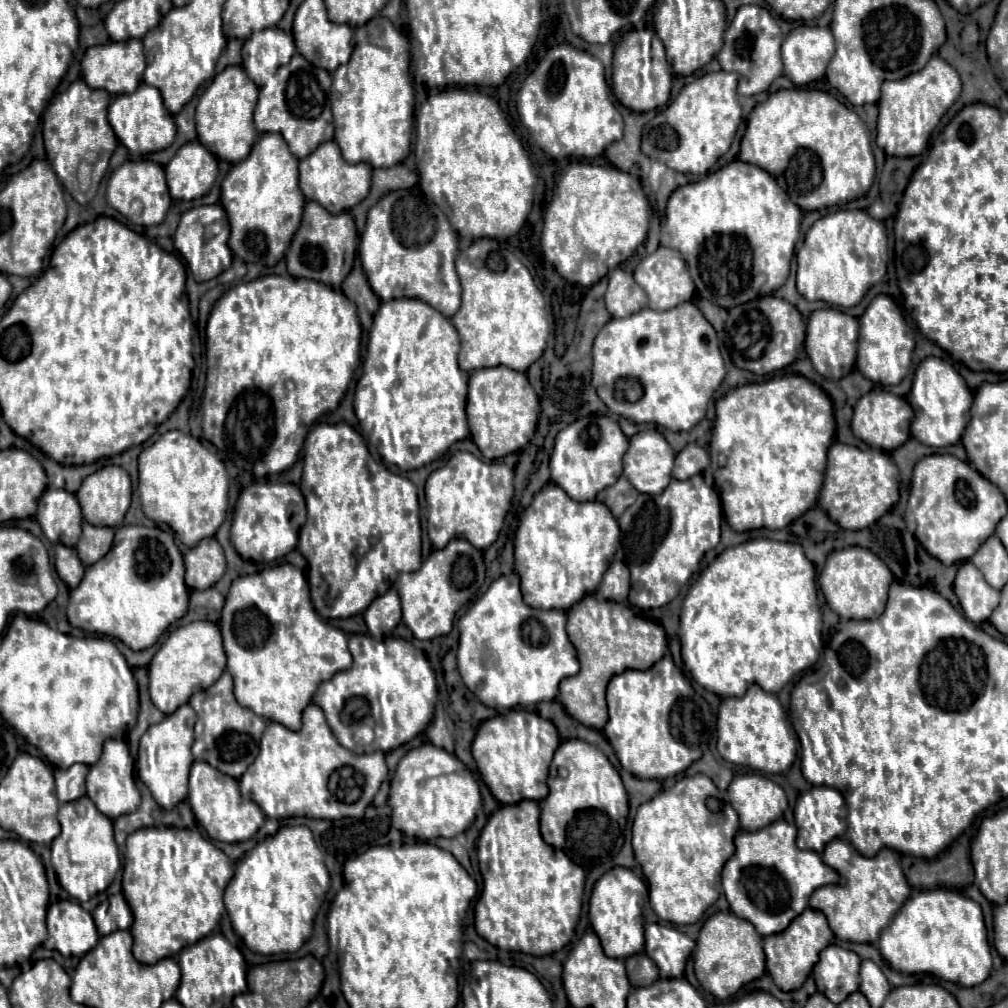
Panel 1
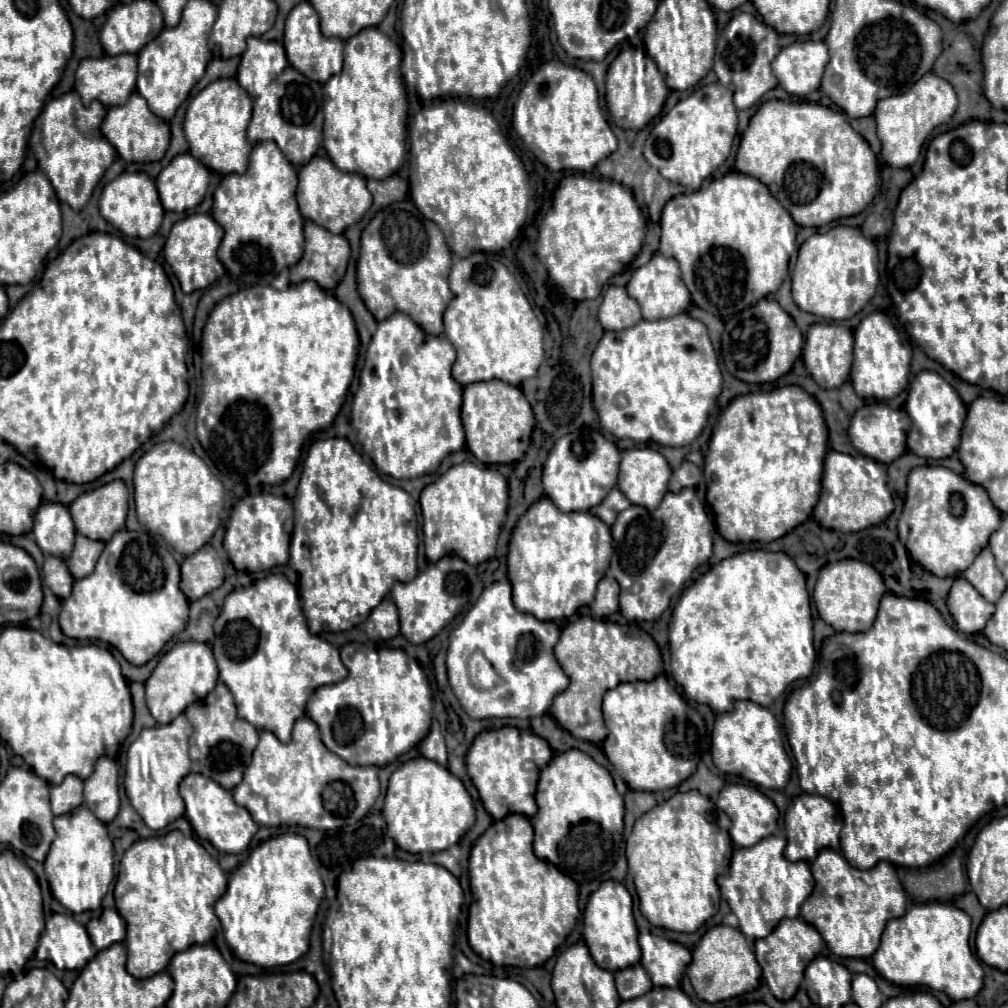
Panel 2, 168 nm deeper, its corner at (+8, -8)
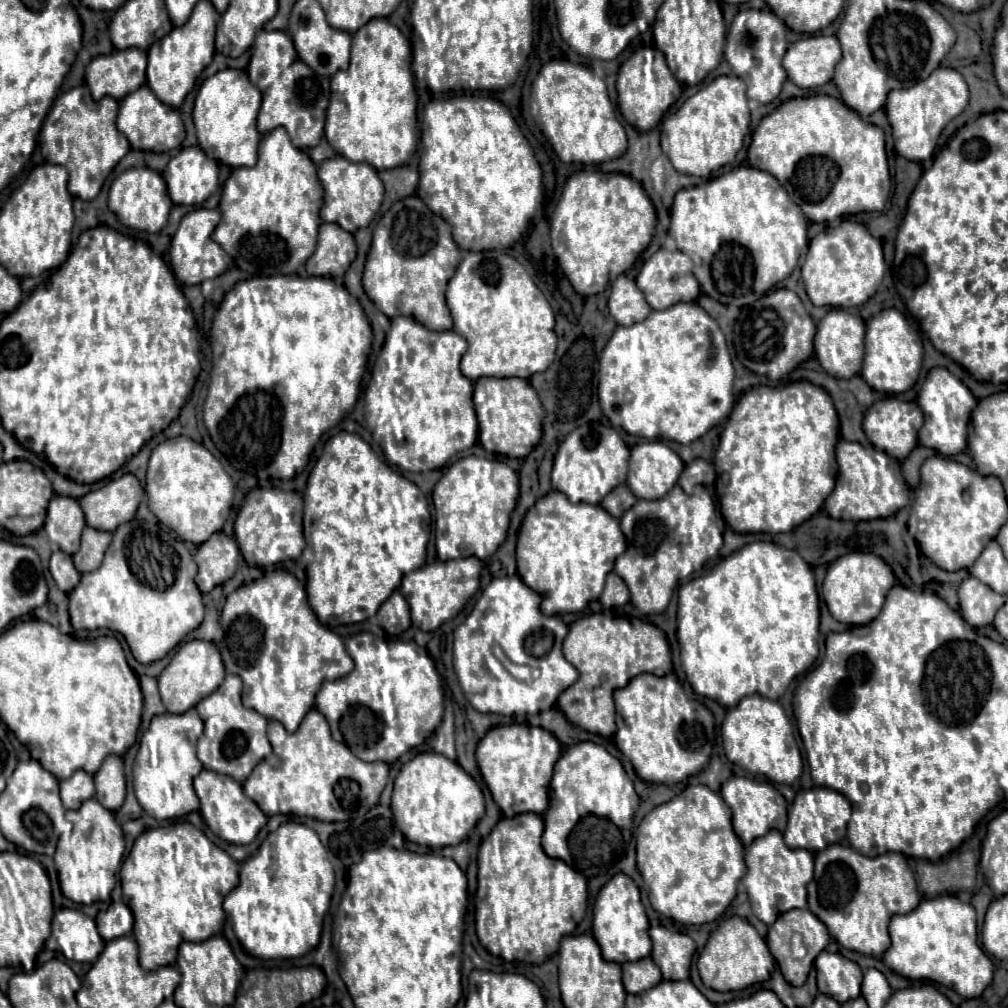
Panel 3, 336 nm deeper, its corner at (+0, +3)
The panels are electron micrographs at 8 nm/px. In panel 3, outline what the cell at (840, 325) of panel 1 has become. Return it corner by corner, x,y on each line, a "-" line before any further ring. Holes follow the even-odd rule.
831,309
817,325
815,335
815,355
821,367
837,377
837,379
851,379
861,371
863,359
863,337
865,337
865,323
861,317
855,317
843,309

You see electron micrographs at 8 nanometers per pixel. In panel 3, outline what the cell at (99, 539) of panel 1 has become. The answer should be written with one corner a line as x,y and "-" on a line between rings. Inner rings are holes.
85,527
83,535
81,535
81,549
73,555
75,567
79,573
87,573
93,571
101,565
103,555
111,543
111,533
105,531
97,531
93,527

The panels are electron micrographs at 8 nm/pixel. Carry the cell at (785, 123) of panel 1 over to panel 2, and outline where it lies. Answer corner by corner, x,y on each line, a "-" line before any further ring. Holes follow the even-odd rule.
763,102
741,138
735,168
741,174
753,176
769,186
771,194
781,202
781,206
799,226
819,228
833,220
855,216
863,212
877,194
877,158
867,140
849,126
841,112
813,102

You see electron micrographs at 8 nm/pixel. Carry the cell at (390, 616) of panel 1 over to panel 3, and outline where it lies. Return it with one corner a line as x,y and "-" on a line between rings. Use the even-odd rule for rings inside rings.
395,591
377,611
377,623
389,633
389,635
399,635
403,633
411,621
409,621
409,605
405,597

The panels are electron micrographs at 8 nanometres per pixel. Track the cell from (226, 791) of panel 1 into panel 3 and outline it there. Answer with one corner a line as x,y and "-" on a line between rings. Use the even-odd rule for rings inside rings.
203,769
195,781
195,793
201,801
201,817
205,819
207,827
221,839
229,841
229,843
235,843
235,845
247,845
251,843
259,829
267,823
267,815
257,807
257,803
253,803
245,793
243,793
243,787
241,783
237,783
235,779
229,779
227,775
221,775
221,773
215,773
215,771
209,771
209,769

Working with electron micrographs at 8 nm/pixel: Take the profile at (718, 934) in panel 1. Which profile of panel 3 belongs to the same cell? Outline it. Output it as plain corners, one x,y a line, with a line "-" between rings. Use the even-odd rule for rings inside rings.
729,917
725,919
707,939
699,959
697,959
699,975
705,983
705,987
711,987
715,991
739,991
749,985
767,981
775,963
767,949
765,939
749,925
747,919
741,917

